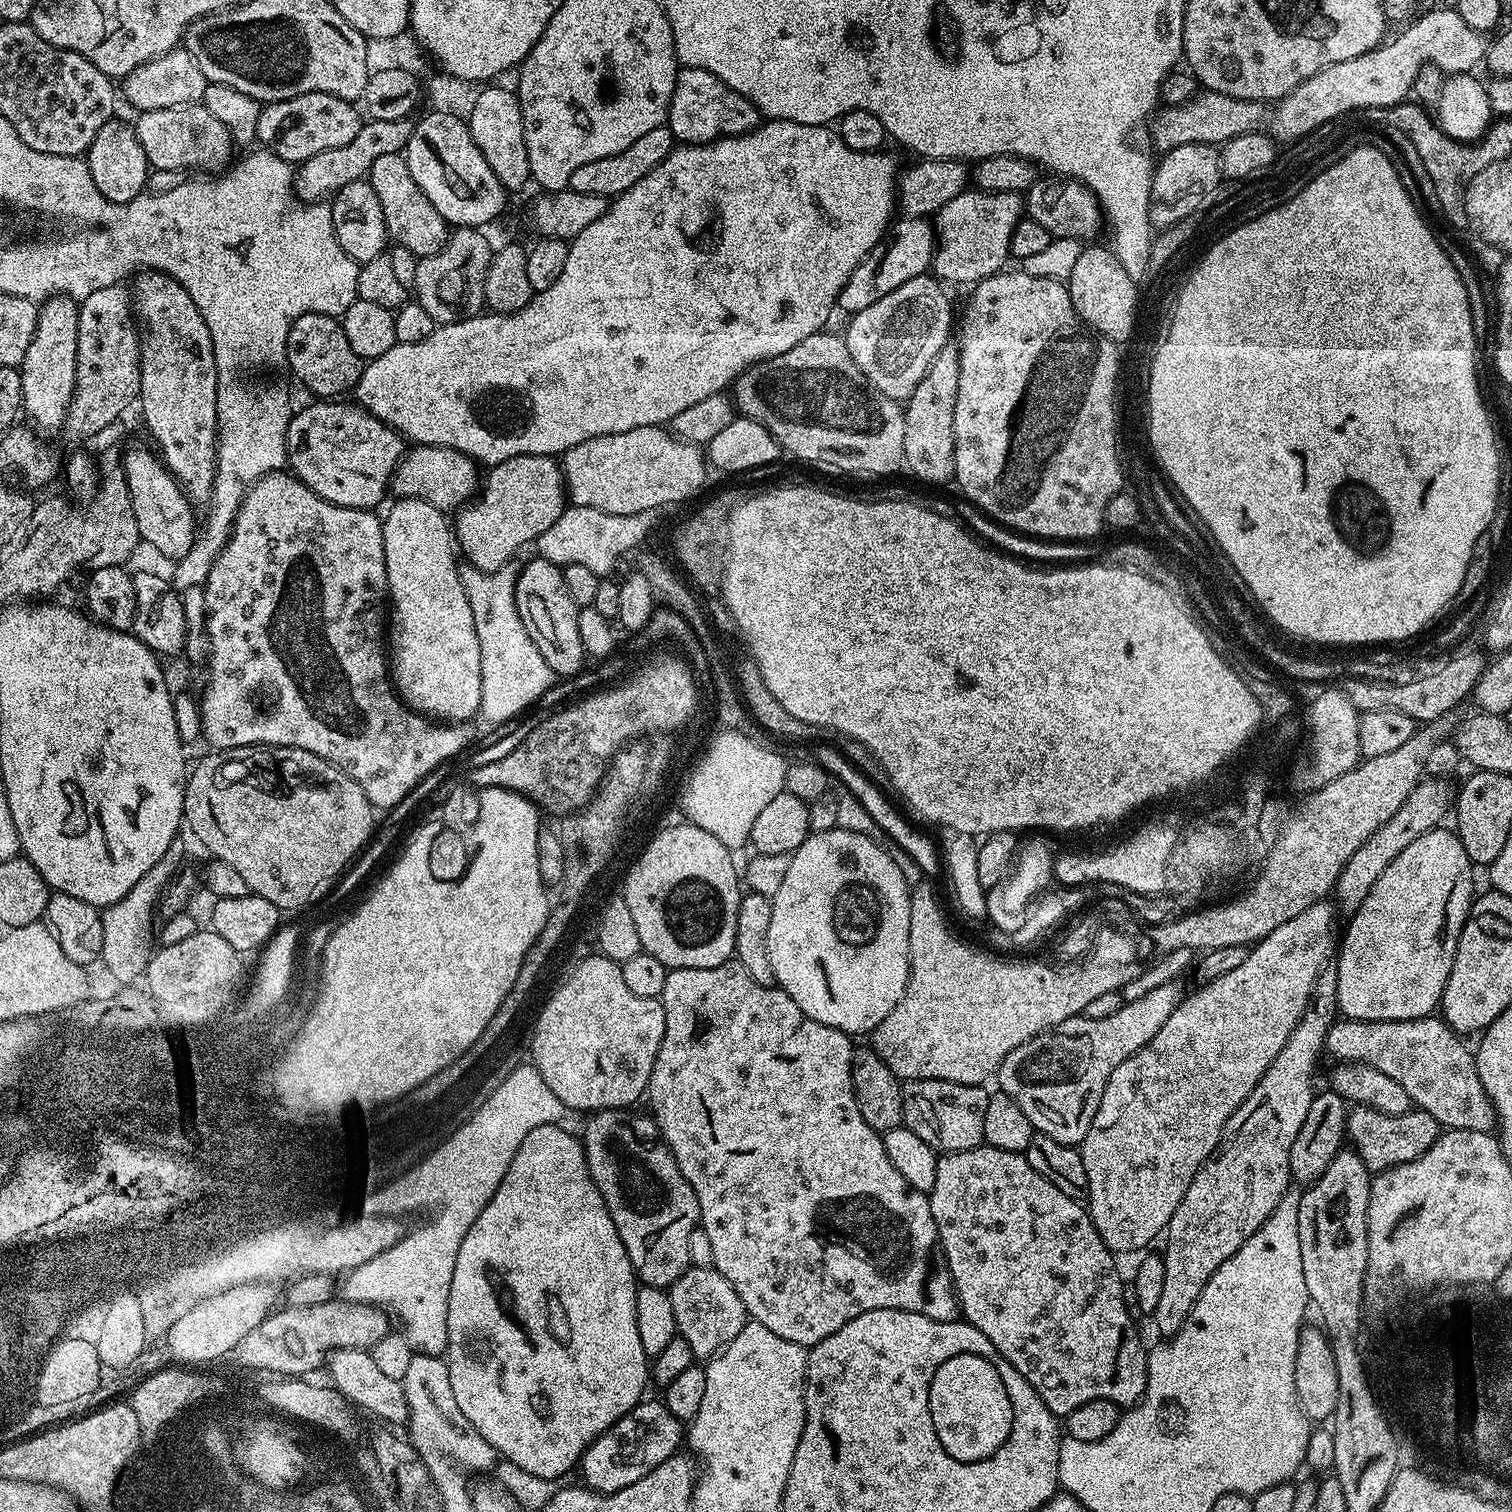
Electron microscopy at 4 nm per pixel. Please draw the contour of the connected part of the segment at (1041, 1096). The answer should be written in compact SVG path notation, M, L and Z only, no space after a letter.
M1171 980L1166 986L1158 986L1150 990L1142 998L1134 998L1121 1003L1119 1010L1110 1014L1110 1018L1095 1020L1086 1015L1066 1018L1066 1022L1055 1024L1044 1032L1039 1032L1034 1038L1022 1042L1000 1063L1000 1069L995 1074L994 1080L999 1091L1004 1092L1026 1113L1030 1118L1033 1129L1039 1135L1049 1136L1063 1144L1079 1145L1086 1138L1090 1130L1090 1122L1094 1122L1094 1114L1102 1102L1102 1090L1106 1090L1106 1082L1110 1082L1110 1074L1126 1062L1126 1058L1133 1056L1138 1050L1142 1050L1166 1026L1166 1018L1174 1014L1174 1010L1180 1005L1186 995L1183 983Z

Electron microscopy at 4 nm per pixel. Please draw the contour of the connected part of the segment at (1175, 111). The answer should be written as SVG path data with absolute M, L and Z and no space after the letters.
M1201 91L1199 95L1184 104L1169 104L1161 107L1151 117L1151 147L1163 154L1174 150L1174 146L1187 144L1214 144L1223 146L1230 138L1238 138L1238 134L1250 134L1261 131L1269 119L1270 112L1261 101L1243 100L1227 96L1221 92Z

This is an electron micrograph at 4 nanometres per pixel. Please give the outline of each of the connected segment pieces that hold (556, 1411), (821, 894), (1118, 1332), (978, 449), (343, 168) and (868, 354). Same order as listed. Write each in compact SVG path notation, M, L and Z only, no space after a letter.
M547 1124L538 1126L538 1130L530 1130L530 1134L522 1138L522 1146L518 1146L518 1154L514 1154L514 1162L510 1162L510 1170L506 1170L502 1186L498 1186L486 1210L478 1214L474 1226L470 1226L466 1238L462 1238L458 1262L454 1262L454 1278L450 1282L446 1319L446 1361L455 1401L462 1413L478 1428L478 1433L505 1461L539 1478L559 1481L560 1476L579 1465L584 1451L603 1432L610 1430L618 1418L645 1399L644 1387L650 1384L650 1357L646 1350L642 1350L642 1338L638 1338L637 1287L636 1271L632 1268L630 1254L626 1254L626 1246L622 1246L622 1238L618 1238L618 1226L614 1226L614 1218L610 1218L610 1210L590 1174L581 1137L571 1136L560 1124Z
M840 827L825 832L812 832L791 853L792 861L790 870L786 870L786 878L782 878L782 886L778 886L778 894L774 894L772 901L772 913L770 914L770 934L768 935L768 949L770 950L770 966L774 966L776 984L783 988L794 1002L814 1022L822 1022L826 1026L834 1026L838 1030L849 1034L864 1032L871 1034L875 1028L898 1006L898 1002L904 996L906 982L910 974L910 898L912 897L909 886L898 870L897 863L884 848L883 843L877 842L866 834L852 833L850 830Z
M989 1144L961 1152L946 1152L938 1159L938 1175L934 1178L934 1190L927 1193L930 1202L930 1214L934 1214L934 1226L939 1251L948 1273L952 1275L952 1287L956 1290L959 1311L967 1323L973 1324L1004 1357L1012 1363L1030 1382L1030 1386L1046 1402L1046 1406L1058 1418L1066 1418L1078 1406L1095 1400L1109 1400L1121 1406L1137 1404L1146 1390L1148 1377L1148 1352L1140 1341L1140 1332L1128 1313L1128 1304L1124 1301L1124 1284L1120 1281L1120 1272L1116 1269L1117 1257L1102 1242L1094 1226L1087 1207L1074 1198L1066 1198L1058 1186L1046 1182L1034 1166L1030 1166L1027 1155L1010 1150L998 1150Z
M1001 270L1001 271L999 271L999 272L997 272L997 273L996 273L996 275L995 275L995 276L991 276L991 277L990 277L990 278L986 278L986 279L985 279L985 280L982 280L982 281L980 281L980 283L979 283L979 284L977 284L977 285L975 285L975 287L973 287L973 288L972 288L972 289L971 289L971 292L972 292L972 301L970 301L970 302L969 302L969 304L968 304L968 309L966 309L966 310L965 310L965 312L964 312L964 325L962 325L962 326L961 326L961 328L960 328L960 340L959 340L959 339L958 339L958 347L959 347L959 349L960 349L960 373L959 373L959 374L958 374L958 402L954 402L954 422L953 422L953 423L952 423L952 425L953 425L953 426L954 426L954 462L955 462L955 463L956 463L956 475L955 475L955 477L954 477L954 480L955 480L955 483L957 483L957 482L958 482L958 483L960 483L960 488L961 488L961 490L962 490L962 491L964 491L964 496L965 496L965 498L966 498L966 499L968 499L968 500L965 500L965 501L968 501L968 502L971 502L971 503L972 503L972 504L973 504L973 505L976 505L976 506L978 506L978 508L979 508L979 511L980 511L980 512L981 512L981 513L983 513L983 515L984 515L984 516L985 516L985 517L988 517L988 518L991 518L991 519L993 519L993 520L995 520L995 521L996 521L996 523L997 523L997 524L999 524L999 525L1001 525L1001 526L1003 526L1003 527L1005 527L1005 528L1007 528L1007 529L1009 529L1009 530L1015 530L1015 531L1016 531L1016 532L1017 532L1017 533L1020 533L1020 534L1027 534L1027 535L1028 535L1028 536L1029 536L1029 537L1032 537L1032 538L1043 538L1043 539L1045 539L1045 540L1047 540L1047 541L1049 541L1049 542L1088 542L1088 541L1091 541L1091 540L1092 540L1092 539L1093 539L1093 538L1096 538L1096 537L1092 537L1092 536L1096 536L1096 535L1098 535L1098 534L1099 534L1099 532L1100 532L1100 527L1102 527L1102 528L1104 528L1104 527L1105 527L1105 524L1106 524L1106 523L1105 523L1105 508L1106 508L1106 506L1107 506L1107 503L1108 503L1108 502L1110 502L1110 500L1111 500L1111 499L1112 499L1112 498L1114 498L1114 496L1115 496L1115 495L1118 495L1118 493L1119 493L1119 492L1120 492L1120 491L1121 491L1121 490L1120 490L1120 489L1119 489L1119 488L1118 488L1118 486L1119 486L1119 485L1120 485L1120 472L1119 472L1119 468L1118 468L1118 467L1117 467L1117 464L1116 464L1116 456L1114 456L1114 455L1113 455L1113 439L1112 439L1112 428L1113 428L1113 424L1112 424L1112 379L1113 379L1113 377L1114 377L1114 376L1115 376L1115 372L1116 372L1116 367L1117 367L1117 365L1118 365L1118 363L1117 363L1117 359L1118 359L1118 357L1120 357L1120 355L1121 355L1121 353L1120 353L1120 352L1119 352L1119 351L1118 351L1118 349L1116 349L1116 348L1117 348L1117 345L1116 345L1116 344L1115 344L1115 343L1113 343L1113 341L1111 341L1111 340L1107 340L1107 339L1106 339L1106 337L1104 337L1104 336L1098 336L1098 335L1096 335L1096 333L1095 333L1095 332L1093 332L1093 331L1092 331L1092 329L1091 329L1091 328L1089 328L1089 327L1088 327L1088 325L1087 325L1087 324L1085 324L1085 323L1084 323L1084 321L1083 321L1083 320L1081 320L1081 318L1080 318L1080 316L1079 316L1079 315L1078 315L1078 313L1076 313L1076 311L1075 311L1075 310L1074 310L1074 302L1070 302L1070 294L1069 294L1069 293L1068 293L1068 286L1067 286L1067 283L1064 283L1064 282L1061 282L1061 281L1059 281L1059 280L1051 280L1051 279L1050 279L1050 278L1038 278L1038 277L1037 277L1037 276L1035 276L1035 275L1034 275L1034 274L1030 274L1030 273L1029 273L1029 272L1026 272L1026 271L1023 271L1023 270L1017 270L1017 272L1008 272L1008 271L1009 271L1009 270Z
M369 119L361 123L358 134L346 146L334 146L334 150L322 150L322 154L314 154L314 158L303 161L294 172L294 191L296 199L301 202L324 202L335 196L346 182L354 182L367 177L377 158L385 154L403 153L408 146L408 139L414 127L411 119L385 120Z
M925 274L910 278L898 290L878 298L874 306L855 313L843 333L844 345L850 350L850 358L858 362L858 370L872 387L897 402L907 401L910 394L922 382L926 370L936 360L938 350L949 343L948 331L952 328L952 308L943 292L941 281Z

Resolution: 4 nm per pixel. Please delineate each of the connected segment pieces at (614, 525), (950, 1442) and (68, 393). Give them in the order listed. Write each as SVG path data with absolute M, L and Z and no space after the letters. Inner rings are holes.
M586 506L565 507L558 522L548 529L534 542L539 559L559 564L561 568L570 566L586 566L594 570L601 578L613 575L612 567L619 562L620 556L636 548L648 536L648 531L656 524L655 511L639 512L638 514L606 514L602 510L594 510Z
M950 1356L946 1360L946 1408L940 1410L940 1418L942 1418L942 1428L940 1434L946 1442L946 1448L950 1452L954 1452L954 1456L958 1458L966 1458L968 1460L984 1460L984 1456L988 1452L992 1452L1004 1438L1004 1434L1008 1432L1010 1426L1010 1408L1008 1402L1004 1398L1004 1384L998 1382L1000 1376L996 1376L992 1372L992 1384L976 1384L976 1388L972 1388L970 1384L966 1386L964 1376L958 1374L956 1370L956 1356ZM988 1398L988 1402L966 1402L966 1400L984 1400Z
M50 296L43 301L36 314L30 346L26 346L26 358L22 358L19 366L24 399L22 412L33 420L31 423L41 433L63 429L68 418L68 407L76 385L79 313L77 301L67 296Z

